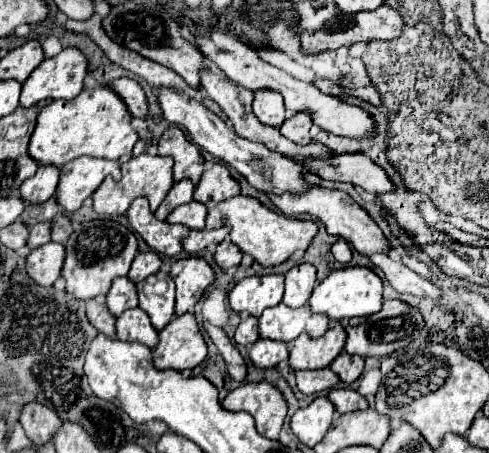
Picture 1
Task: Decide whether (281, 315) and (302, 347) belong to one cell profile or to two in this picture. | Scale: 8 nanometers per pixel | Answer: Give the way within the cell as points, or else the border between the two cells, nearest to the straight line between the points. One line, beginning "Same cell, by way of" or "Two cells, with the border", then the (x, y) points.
Two cells, with the border (288, 343), (304, 334), (311, 336), (311, 338), (319, 338), (328, 330)

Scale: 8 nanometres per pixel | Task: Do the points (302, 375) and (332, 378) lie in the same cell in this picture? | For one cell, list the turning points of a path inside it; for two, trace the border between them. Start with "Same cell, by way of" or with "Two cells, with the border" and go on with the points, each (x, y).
Same cell, by way of (317, 375)

